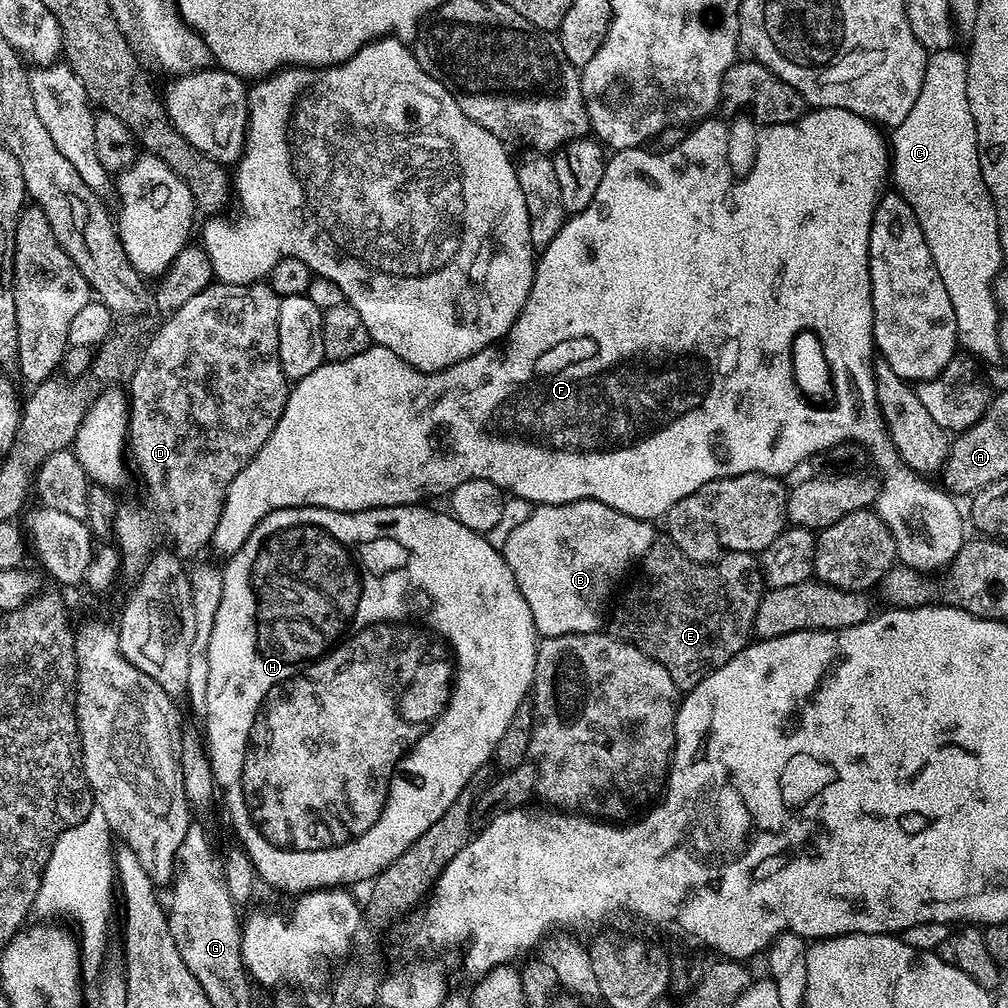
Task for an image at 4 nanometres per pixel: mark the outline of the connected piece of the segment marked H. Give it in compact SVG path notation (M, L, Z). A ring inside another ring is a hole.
M403 504L393 508L371 508L361 512L339 512L338 510L326 510L318 506L298 506L297 508L283 508L274 510L250 530L246 542L232 556L227 557L226 566L223 565L222 575L222 598L214 618L213 634L209 642L209 706L206 723L208 723L208 734L206 733L207 754L211 759L212 770L215 775L215 785L222 793L224 791L224 804L228 807L228 816L232 819L232 828L240 839L239 847L250 858L250 862L256 867L257 877L265 880L272 888L280 892L292 892L291 894L303 894L315 892L317 888L338 888L341 886L352 886L348 884L360 884L371 881L394 858L402 855L462 794L462 786L470 782L474 773L485 767L493 759L496 747L510 720L514 718L515 711L520 704L529 699L532 691L532 679L534 678L534 666L536 665L536 645L538 633L534 626L534 614L530 614L530 606L526 606L526 598L522 590L518 590L518 582L514 582L514 574L506 562L503 551L490 546L487 535L467 529L460 521L456 520L447 511L435 512L432 506L417 506L414 504ZM420 712L444 712L432 724L432 729L420 740Z

